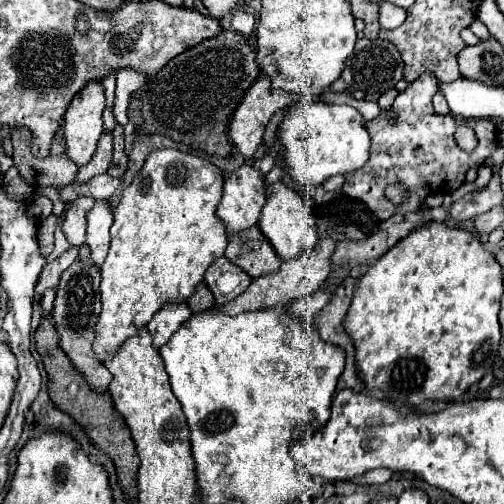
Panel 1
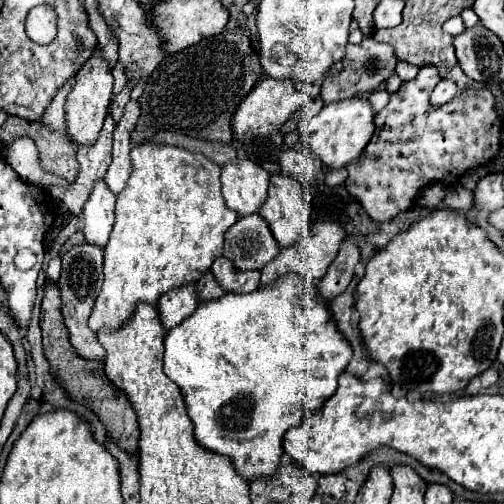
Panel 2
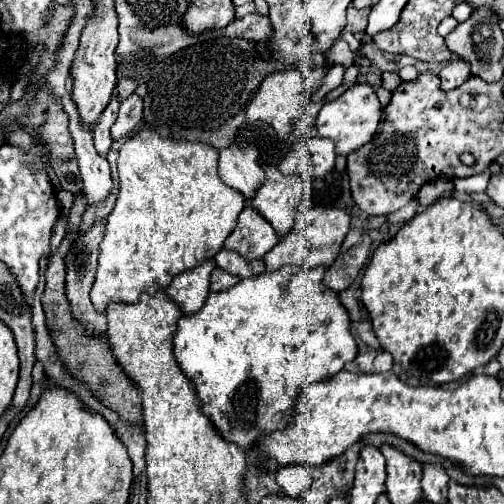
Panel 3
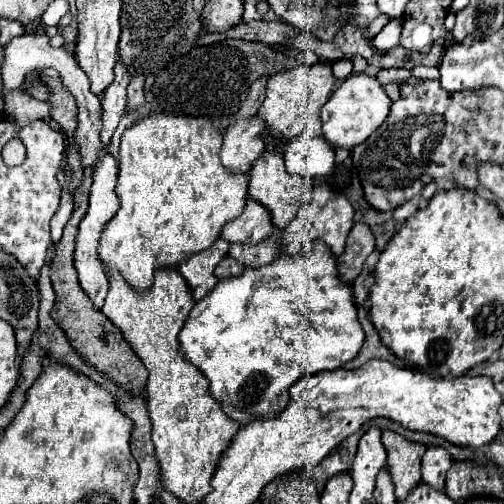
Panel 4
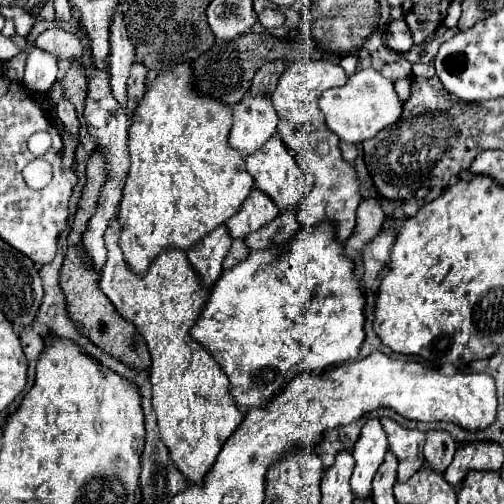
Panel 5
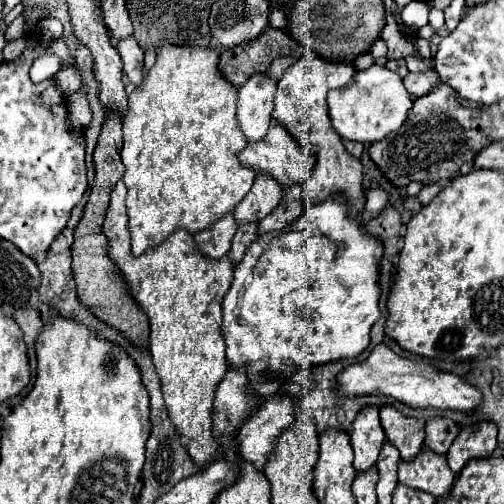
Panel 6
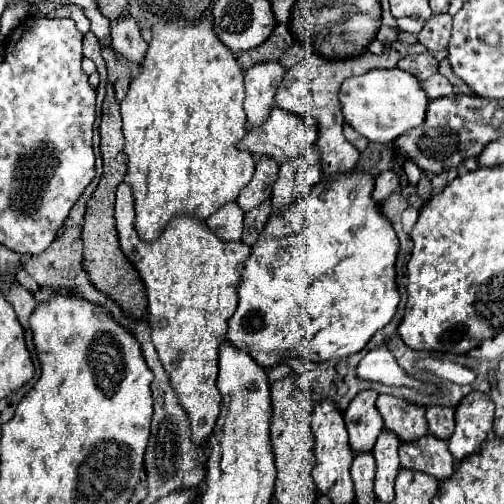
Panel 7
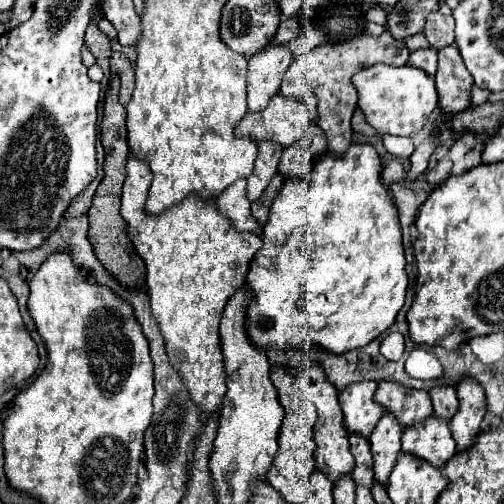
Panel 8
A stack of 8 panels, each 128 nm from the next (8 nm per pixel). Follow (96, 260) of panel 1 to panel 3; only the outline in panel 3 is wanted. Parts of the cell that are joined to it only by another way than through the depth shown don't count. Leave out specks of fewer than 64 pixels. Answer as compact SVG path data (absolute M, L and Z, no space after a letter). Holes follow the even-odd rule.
M64 96L64 110L70 118L70 134L74 140L74 150L80 166L80 174L84 180L84 196L88 200L88 206L98 206L108 198L112 192L112 176L110 176L110 166L108 160L102 158L92 144L92 130L80 124L76 106L70 96Z

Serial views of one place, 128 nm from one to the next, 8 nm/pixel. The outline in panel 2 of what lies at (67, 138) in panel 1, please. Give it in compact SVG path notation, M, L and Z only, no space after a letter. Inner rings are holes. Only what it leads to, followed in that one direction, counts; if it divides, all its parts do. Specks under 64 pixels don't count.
M96 48L92 58L88 60L88 64L84 64L80 68L80 72L76 74L72 92L66 98L66 132L72 142L76 142L80 146L92 146L92 142L96 142L102 122L106 118L106 110L110 106L112 84L114 84L114 78L108 70L108 64L102 60L102 50Z

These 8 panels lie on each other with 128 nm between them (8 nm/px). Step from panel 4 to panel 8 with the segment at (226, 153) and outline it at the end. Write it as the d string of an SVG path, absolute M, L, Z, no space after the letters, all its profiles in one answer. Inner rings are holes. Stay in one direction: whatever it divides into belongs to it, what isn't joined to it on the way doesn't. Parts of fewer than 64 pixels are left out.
M268 46L264 52L258 52L248 60L248 110L264 110L270 98L278 94L280 82L294 56L286 46Z

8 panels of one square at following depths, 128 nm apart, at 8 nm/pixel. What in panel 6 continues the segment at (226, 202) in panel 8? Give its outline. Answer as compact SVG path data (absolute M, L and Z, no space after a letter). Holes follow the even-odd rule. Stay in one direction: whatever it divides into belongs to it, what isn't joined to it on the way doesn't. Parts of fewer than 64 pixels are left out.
M226 214L222 220L214 222L210 228L194 234L194 242L196 242L196 248L206 256L206 258L222 258L228 254L230 250L230 244L232 244L232 238L234 238L234 232L236 232L238 224L234 220L232 214Z

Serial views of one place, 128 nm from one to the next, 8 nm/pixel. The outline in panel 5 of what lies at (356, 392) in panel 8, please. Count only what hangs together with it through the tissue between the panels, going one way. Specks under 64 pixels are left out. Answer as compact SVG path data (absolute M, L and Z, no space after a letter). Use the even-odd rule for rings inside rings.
M368 420L362 428L362 434L354 446L354 460L356 468L352 474L352 492L356 498L370 498L372 494L372 478L378 466L388 452L386 432L382 430L380 420Z

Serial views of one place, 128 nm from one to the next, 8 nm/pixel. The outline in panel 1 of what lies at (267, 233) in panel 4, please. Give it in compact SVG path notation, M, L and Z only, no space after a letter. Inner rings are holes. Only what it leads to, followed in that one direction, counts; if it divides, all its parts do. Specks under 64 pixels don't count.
M252 226L236 236L230 236L226 246L226 258L252 278L276 272L276 268L280 268L282 264L282 260L278 258L270 242L262 236L258 226Z

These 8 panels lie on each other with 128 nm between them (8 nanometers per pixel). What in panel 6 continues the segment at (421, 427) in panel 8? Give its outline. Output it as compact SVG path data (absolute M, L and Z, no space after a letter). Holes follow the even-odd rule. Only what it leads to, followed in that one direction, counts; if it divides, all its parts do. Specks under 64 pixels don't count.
M422 448L422 452L412 462L400 462L398 466L398 482L432 494L436 500L444 498L454 484L456 476L448 468L446 456L430 452Z

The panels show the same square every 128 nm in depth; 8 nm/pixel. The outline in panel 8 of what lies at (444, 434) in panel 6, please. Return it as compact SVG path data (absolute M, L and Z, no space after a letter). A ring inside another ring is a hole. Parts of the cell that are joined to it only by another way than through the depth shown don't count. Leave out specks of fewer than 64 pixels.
M454 386L432 388L430 398L432 398L432 404L434 404L436 418L452 420L452 416L458 412L458 398L456 398L456 388Z

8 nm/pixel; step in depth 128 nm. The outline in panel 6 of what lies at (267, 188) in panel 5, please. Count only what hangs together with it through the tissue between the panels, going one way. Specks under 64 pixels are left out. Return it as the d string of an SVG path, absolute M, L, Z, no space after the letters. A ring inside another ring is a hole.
M272 122L268 134L264 140L256 142L256 144L248 144L240 154L240 164L254 170L254 172L262 172L268 174L270 178L274 178L282 188L288 188L292 184L304 184L314 168L314 156L308 156L296 140L292 140L292 136L286 132L284 126L280 126L278 122Z

